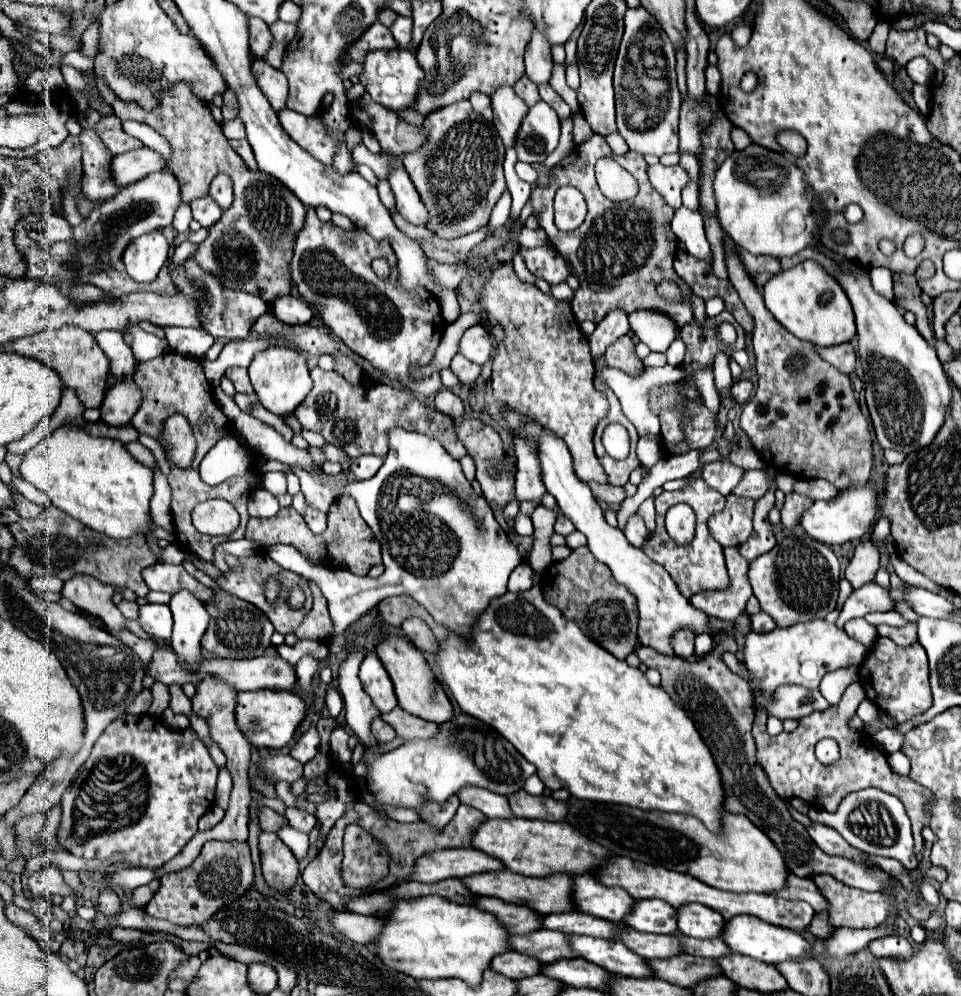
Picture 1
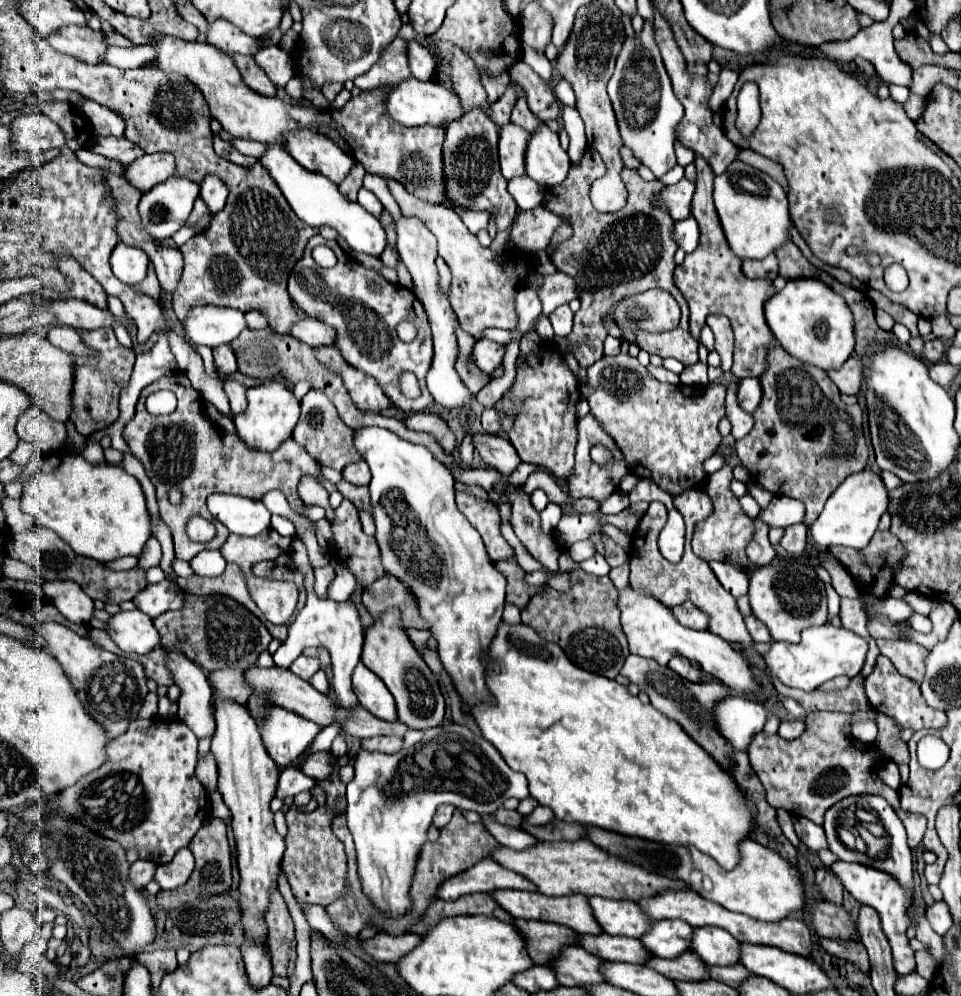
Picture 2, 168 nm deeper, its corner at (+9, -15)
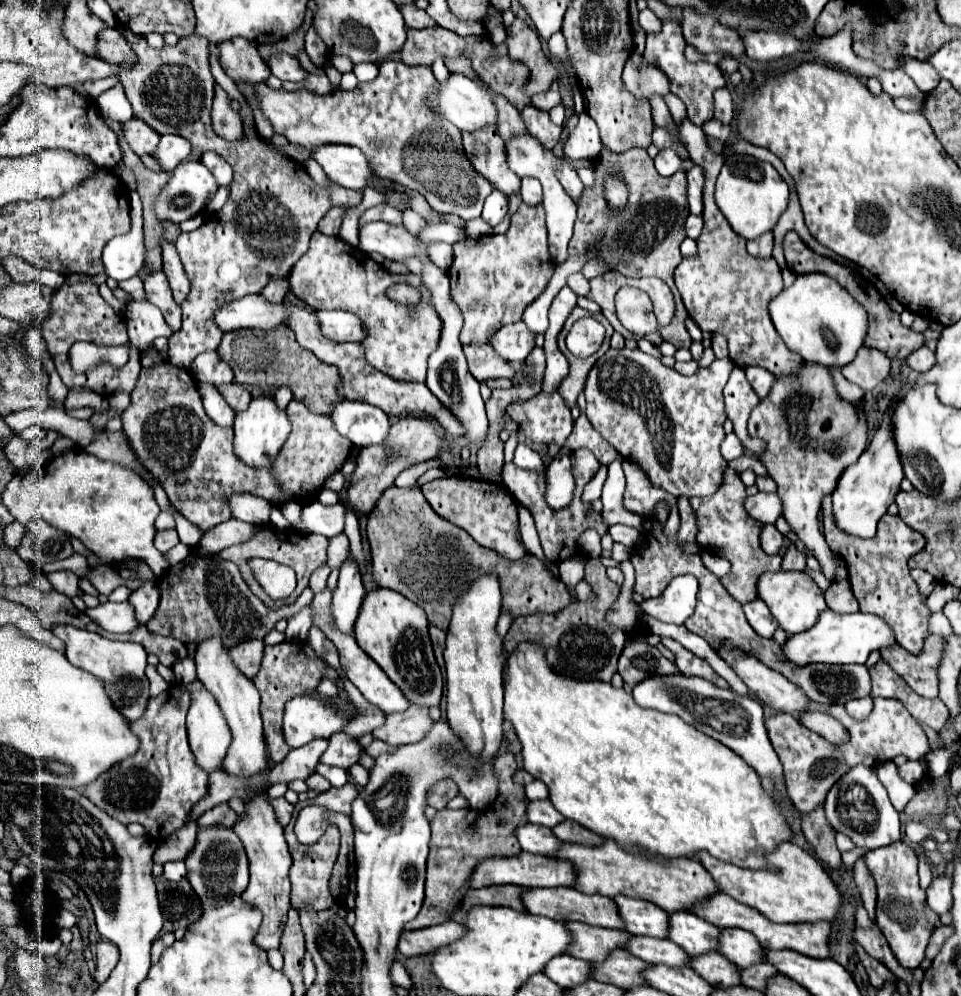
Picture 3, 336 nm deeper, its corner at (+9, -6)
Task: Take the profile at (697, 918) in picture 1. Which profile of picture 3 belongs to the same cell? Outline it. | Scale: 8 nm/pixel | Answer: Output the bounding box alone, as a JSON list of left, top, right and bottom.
[719,928,765,966]

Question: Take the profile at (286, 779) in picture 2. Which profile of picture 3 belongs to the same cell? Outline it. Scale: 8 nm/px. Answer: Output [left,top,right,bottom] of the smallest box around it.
[315,764,349,786]

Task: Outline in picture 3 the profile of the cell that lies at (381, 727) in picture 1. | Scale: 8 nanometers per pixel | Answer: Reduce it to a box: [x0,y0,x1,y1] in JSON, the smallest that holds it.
[373,704,435,746]

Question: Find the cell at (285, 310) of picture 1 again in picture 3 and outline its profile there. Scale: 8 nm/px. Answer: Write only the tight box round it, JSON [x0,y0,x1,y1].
[317,310,367,342]

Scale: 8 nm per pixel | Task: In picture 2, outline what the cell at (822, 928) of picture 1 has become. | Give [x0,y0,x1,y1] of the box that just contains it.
[819,939,869,973]

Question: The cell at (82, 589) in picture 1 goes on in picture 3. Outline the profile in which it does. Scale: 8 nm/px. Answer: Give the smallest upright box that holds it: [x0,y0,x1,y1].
[47,572,79,598]

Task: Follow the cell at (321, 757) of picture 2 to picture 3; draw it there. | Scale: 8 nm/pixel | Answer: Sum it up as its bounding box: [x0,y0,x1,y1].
[321,732,363,770]

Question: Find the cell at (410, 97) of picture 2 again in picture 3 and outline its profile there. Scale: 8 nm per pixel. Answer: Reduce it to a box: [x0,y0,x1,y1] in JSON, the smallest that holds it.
[429,74,497,132]

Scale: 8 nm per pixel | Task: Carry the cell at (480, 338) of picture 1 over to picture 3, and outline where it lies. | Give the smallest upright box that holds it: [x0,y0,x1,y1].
[489,322,535,366]

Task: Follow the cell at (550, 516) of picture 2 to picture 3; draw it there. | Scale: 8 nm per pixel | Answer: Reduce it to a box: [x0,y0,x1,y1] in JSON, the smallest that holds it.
[547,448,575,508]

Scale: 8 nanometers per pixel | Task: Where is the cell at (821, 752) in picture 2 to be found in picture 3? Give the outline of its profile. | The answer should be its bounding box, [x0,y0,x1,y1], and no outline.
[765,697,931,812]

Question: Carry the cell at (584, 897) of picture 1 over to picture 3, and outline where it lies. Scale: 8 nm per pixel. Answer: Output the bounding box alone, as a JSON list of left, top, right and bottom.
[617,896,669,938]

